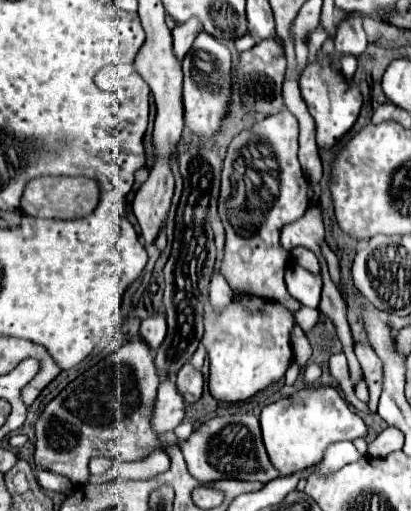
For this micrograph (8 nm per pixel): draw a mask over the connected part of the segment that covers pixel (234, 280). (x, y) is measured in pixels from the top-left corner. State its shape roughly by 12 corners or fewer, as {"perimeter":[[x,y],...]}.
{"perimeter":[[264,117],[228,147],[220,273],[234,293],[286,293],[284,225],[308,209],[298,121]]}

